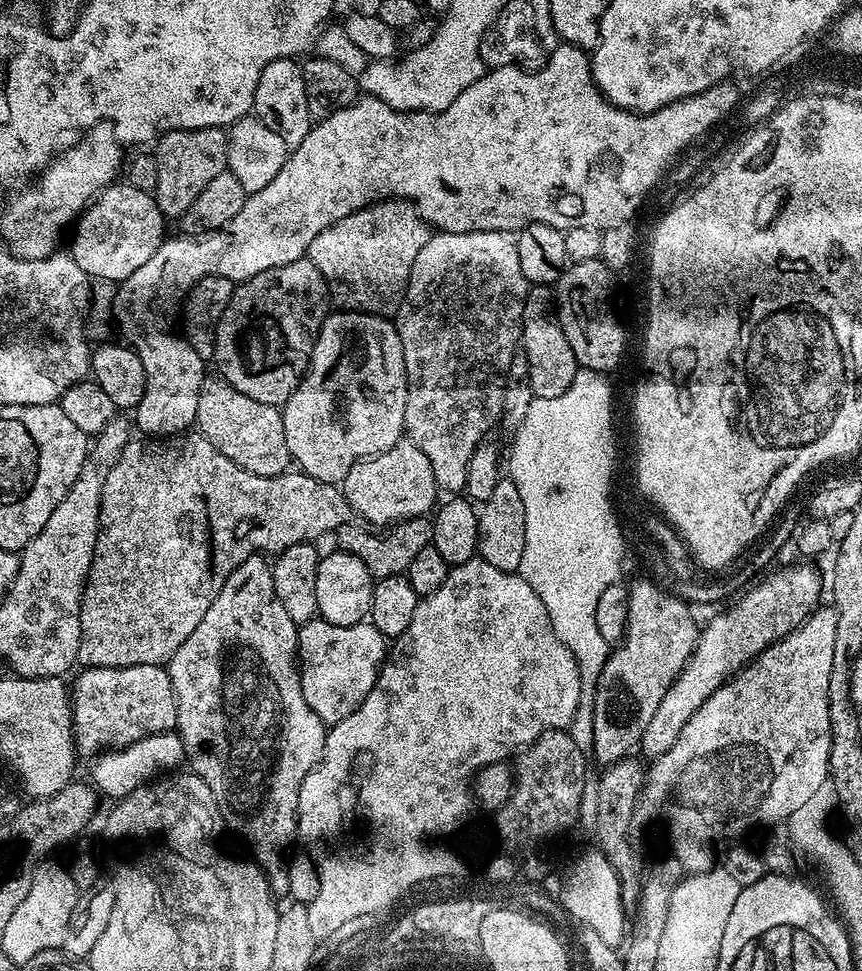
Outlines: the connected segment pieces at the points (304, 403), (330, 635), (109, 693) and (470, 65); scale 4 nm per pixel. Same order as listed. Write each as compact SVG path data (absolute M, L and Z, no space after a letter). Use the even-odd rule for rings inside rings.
M340 310L340 330L336 330L336 324L323 324L319 325L318 331L315 333L314 339L310 344L310 354L320 354L320 356L330 356L330 354L346 354L346 350L348 350L348 346L356 346L354 348L354 352L352 352L352 356L346 360L342 360L342 366L338 366L338 374L334 372L328 380L318 380L318 382L314 382L314 378L310 378L307 375L301 379L300 383L296 385L296 389L292 391L288 395L288 399L284 401L282 405L282 415L284 418L284 433L286 434L286 446L288 447L288 455L291 457L293 461L296 460L298 463L299 471L306 473L307 476L313 476L316 473L316 464L322 464L322 468L324 470L332 470L332 474L334 474L334 470L338 472L338 474L346 475L350 470L350 466L354 466L358 461L364 460L368 456L376 456L379 452L385 452L386 450L390 450L390 446L394 446L401 440L404 436L404 393L406 391L405 385L402 383L402 376L399 371L396 372L388 372L388 360L384 357L384 340L393 340L397 339L396 335L396 324L393 321L388 320L379 320L381 317L376 314L369 314L363 310L358 310L358 326L356 326L356 330L352 332L352 334L346 334L344 336L344 310ZM354 360L360 360L360 366L352 366L354 364Z
M319 618L298 628L298 667L302 698L325 725L342 722L370 694L386 659L386 638L371 624L334 626Z
M159 664L146 666L126 666L115 668L83 669L84 673L70 684L70 732L76 735L74 748L82 757L95 757L109 750L119 750L138 742L147 736L158 736L162 732L172 732L176 727L176 699L174 686L168 677L167 667Z
M466 6L464 12L451 12L456 16L452 24L456 28L435 27L424 46L408 53L402 64L395 69L390 64L372 64L366 68L358 84L365 95L376 96L400 111L440 112L456 101L467 86L472 86L484 76L486 65L480 56L480 44L484 32L493 27L492 12L474 12ZM385 80L385 82L384 82ZM384 84L387 87L384 90Z

